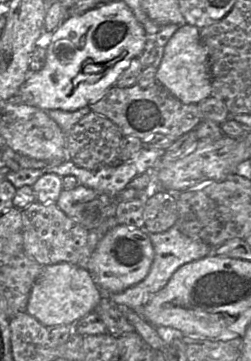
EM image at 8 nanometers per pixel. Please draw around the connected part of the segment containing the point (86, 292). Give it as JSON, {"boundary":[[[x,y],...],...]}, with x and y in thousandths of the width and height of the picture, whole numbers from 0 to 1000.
{"boundary":[[[243,726],[171,737],[116,820],[104,867],[171,903],[291,903],[315,884],[367,867],[414,809],[382,787],[367,759],[311,731]]]}

